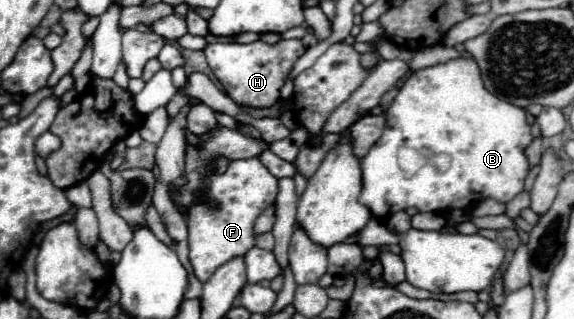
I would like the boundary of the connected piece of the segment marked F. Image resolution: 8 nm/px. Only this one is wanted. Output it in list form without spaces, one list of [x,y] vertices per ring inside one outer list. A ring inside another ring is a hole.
[[[259,157],[231,161],[227,171],[211,173],[205,177],[205,185],[211,193],[211,203],[197,203],[191,207],[189,225],[189,261],[195,277],[207,283],[217,267],[237,255],[245,255],[255,245],[253,223],[277,197],[277,179],[261,163]]]

